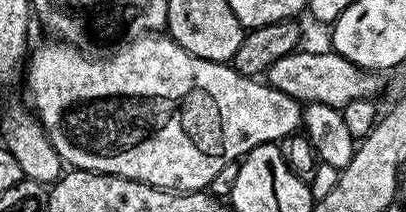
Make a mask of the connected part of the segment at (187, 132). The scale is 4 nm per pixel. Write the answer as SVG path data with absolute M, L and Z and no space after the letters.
M154 32L148 36L132 39L128 44L122 45L125 47L118 54L113 54L110 58L86 56L71 42L53 41L57 42L45 42L42 46L32 47L27 58L27 69L24 71L23 79L25 78L26 84L29 85L29 98L33 101L32 109L41 119L51 144L55 144L55 152L59 152L61 161L66 167L75 170L94 170L100 174L117 174L120 178L139 180L164 190L203 190L211 184L211 180L215 180L217 173L227 164L237 162L255 148L268 142L280 143L281 139L286 138L287 135L298 133L302 129L303 106L296 98L279 92L274 86L264 81L256 82L255 79L232 70L234 68L232 65L196 58L194 54L186 52L178 42L160 33Z

